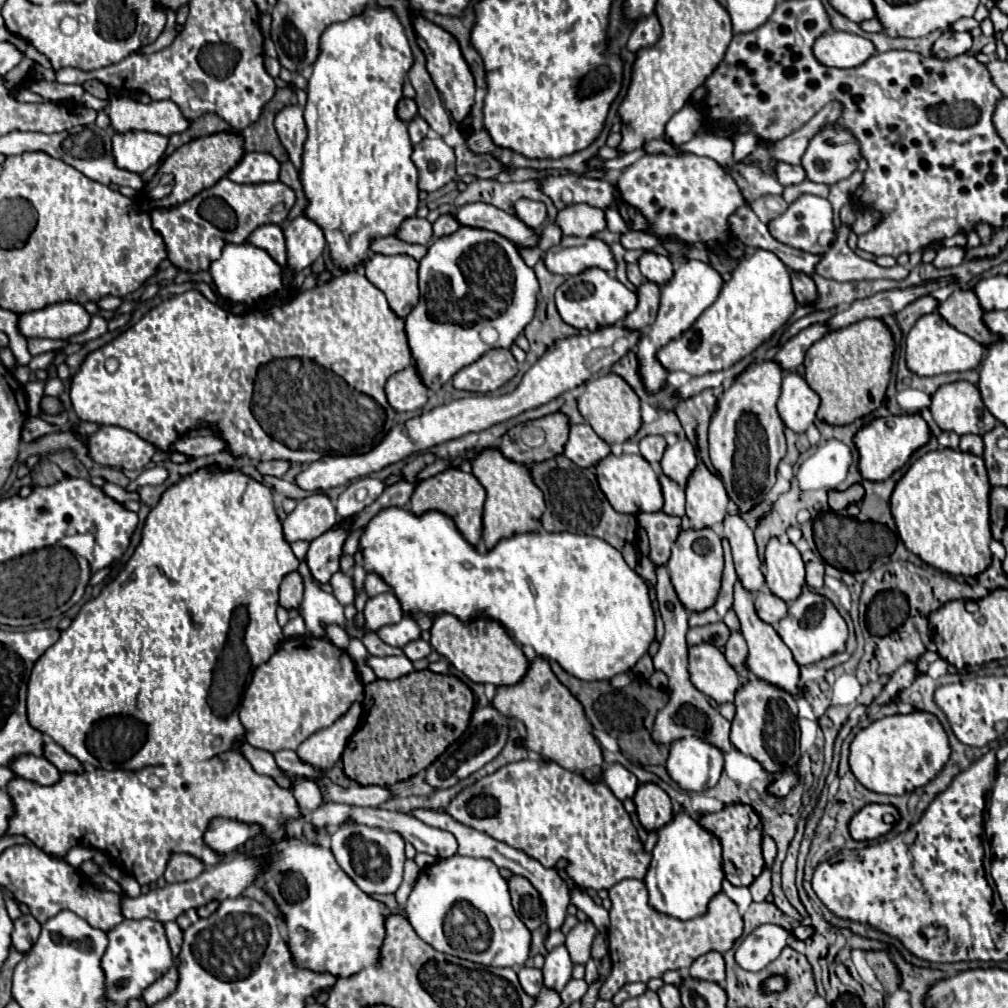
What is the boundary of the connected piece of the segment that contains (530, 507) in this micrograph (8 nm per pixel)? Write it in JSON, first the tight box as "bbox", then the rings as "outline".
{"bbox":[472,449,546,547],"outline":[[[482,449],[480,455],[472,459],[472,473],[486,489],[484,503],[484,531],[482,537],[486,541],[486,547],[492,547],[496,539],[502,539],[504,535],[514,535],[516,531],[538,531],[540,529],[540,517],[546,509],[544,495],[532,481],[532,473],[522,463],[506,459],[496,449]]]}

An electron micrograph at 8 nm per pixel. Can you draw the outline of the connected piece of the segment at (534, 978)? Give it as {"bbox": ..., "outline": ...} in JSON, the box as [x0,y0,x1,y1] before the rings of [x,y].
{"bbox":[518,967,542,997],"outline":[[[522,967],[518,971],[518,979],[520,979],[522,989],[530,997],[536,997],[540,993],[540,987],[542,987],[542,971],[540,969],[536,969],[536,967]]]}

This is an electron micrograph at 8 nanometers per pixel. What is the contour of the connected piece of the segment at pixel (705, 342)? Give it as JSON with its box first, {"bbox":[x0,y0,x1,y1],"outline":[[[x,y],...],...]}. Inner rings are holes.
{"bbox":[656,239,798,377],"outline":[[[734,239],[730,243],[734,245],[728,249],[728,255],[738,261],[732,271],[732,279],[724,283],[720,299],[716,299],[716,303],[712,303],[712,307],[708,307],[708,311],[704,311],[688,331],[684,331],[678,339],[672,339],[656,353],[656,359],[666,371],[684,371],[698,377],[710,371],[728,369],[770,339],[774,331],[780,329],[796,311],[798,303],[790,287],[788,267],[770,251],[756,249],[754,255],[746,257],[740,241]],[[716,343],[722,345],[722,355],[714,359],[710,355],[710,347]]]}

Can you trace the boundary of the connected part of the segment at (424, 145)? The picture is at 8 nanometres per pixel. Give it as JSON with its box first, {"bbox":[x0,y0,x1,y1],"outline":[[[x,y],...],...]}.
{"bbox":[412,137,456,193],"outline":[[[426,137],[414,145],[412,161],[418,169],[418,187],[426,193],[438,191],[456,177],[456,155],[442,137]]]}

